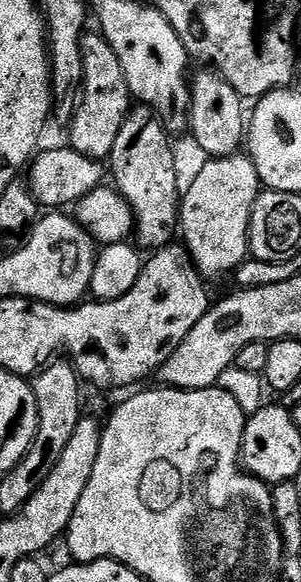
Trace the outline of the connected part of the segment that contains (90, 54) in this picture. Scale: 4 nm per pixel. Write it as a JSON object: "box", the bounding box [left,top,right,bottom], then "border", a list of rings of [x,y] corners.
{"box":[68,33,132,161],"border":[[[87,33],[82,36],[82,56],[84,57],[84,81],[82,97],[74,118],[68,124],[70,141],[68,147],[84,157],[99,161],[109,160],[112,145],[116,145],[116,136],[120,133],[120,125],[132,110],[132,96],[128,89],[128,81],[124,81],[124,73],[120,69],[120,61],[116,61],[116,53],[112,53],[112,45],[98,33]]]}

